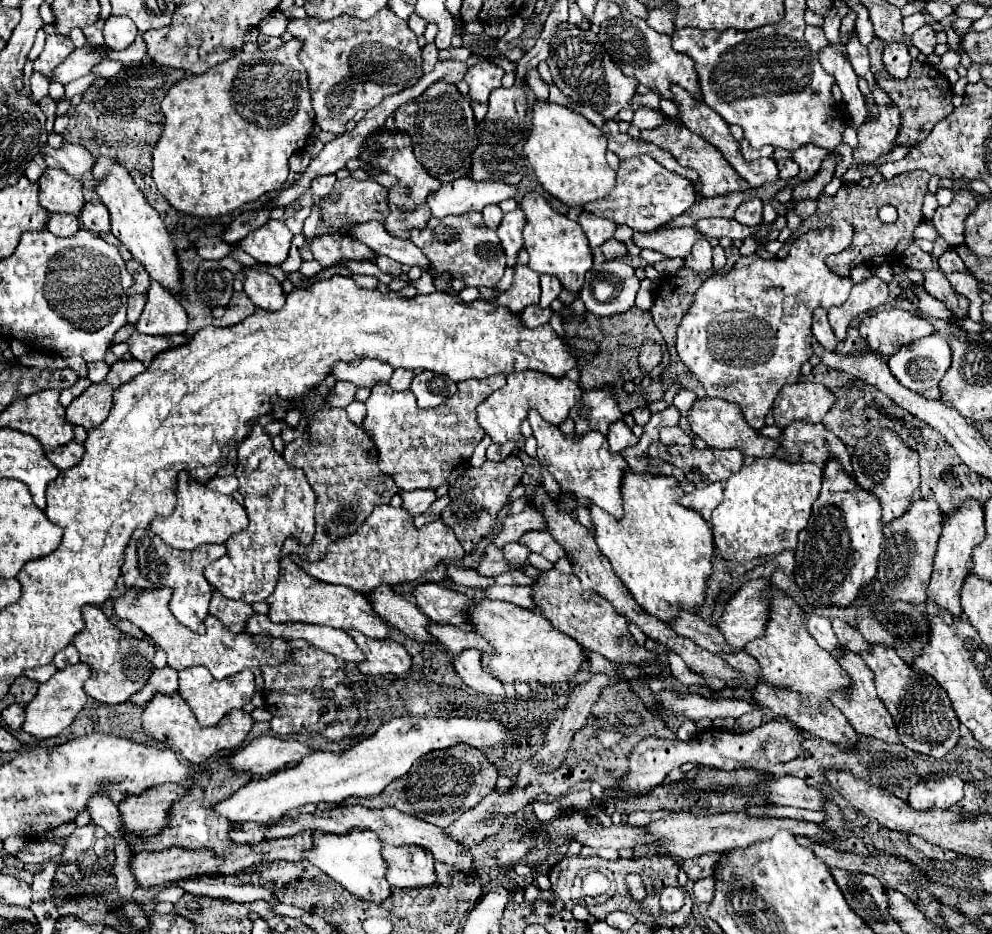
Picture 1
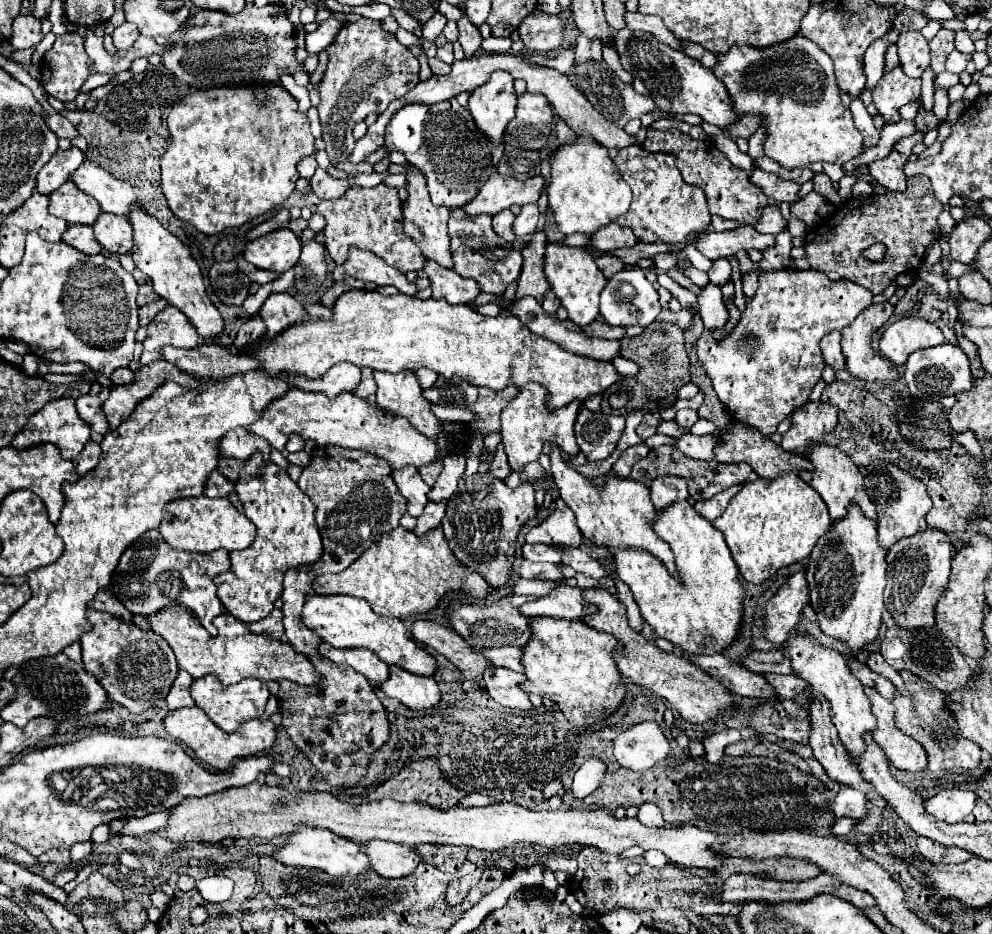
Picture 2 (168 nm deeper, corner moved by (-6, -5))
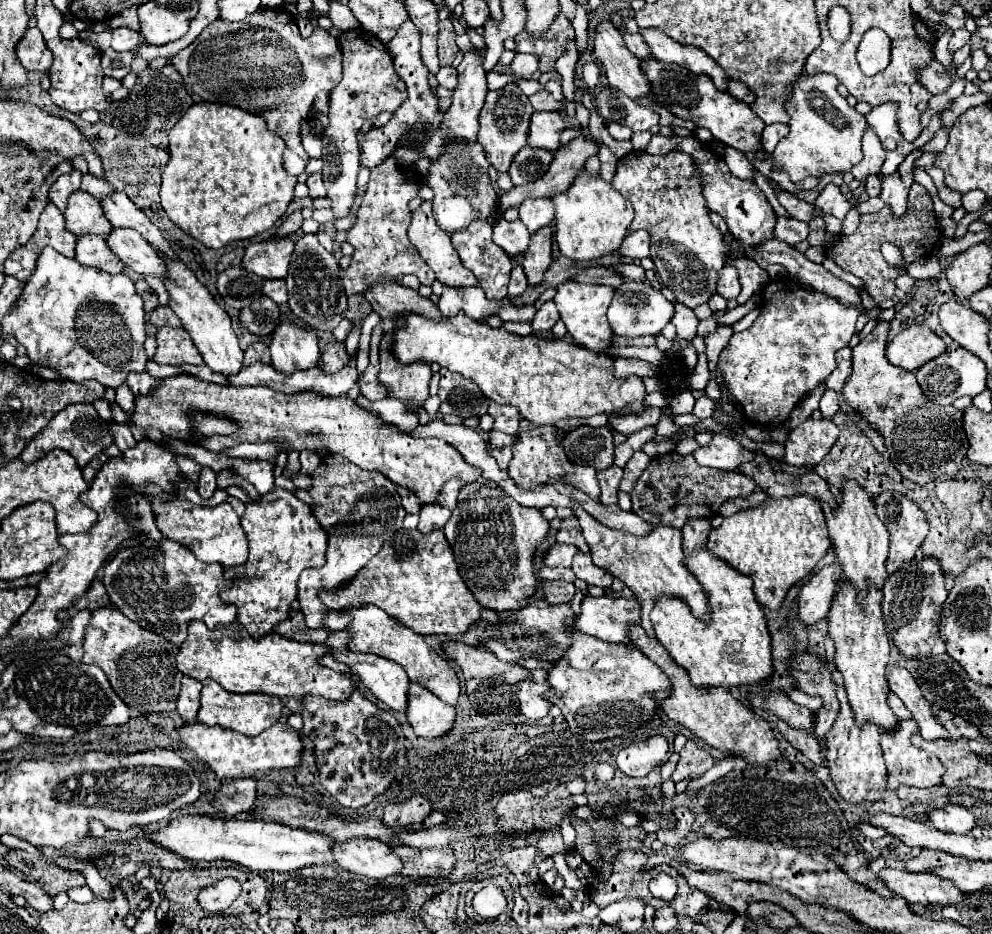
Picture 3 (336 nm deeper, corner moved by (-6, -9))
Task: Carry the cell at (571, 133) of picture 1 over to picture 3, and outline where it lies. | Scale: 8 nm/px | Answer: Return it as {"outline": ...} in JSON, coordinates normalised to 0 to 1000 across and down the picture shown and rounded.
{"outline":[[[590,180],[582,184],[574,203],[555,210],[555,216],[559,223],[559,257],[566,272],[578,278],[598,278],[622,268],[638,236],[636,216],[616,195],[610,195],[606,186],[596,186]]]}

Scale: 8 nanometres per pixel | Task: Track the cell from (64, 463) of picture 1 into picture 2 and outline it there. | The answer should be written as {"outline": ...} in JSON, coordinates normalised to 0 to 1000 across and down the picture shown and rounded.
{"outline":[[[88,473],[84,484],[80,486],[80,490],[76,493],[76,501],[78,501],[80,510],[94,503],[98,499],[98,495],[100,495],[100,488],[102,488],[102,478],[96,475],[96,473]]]}

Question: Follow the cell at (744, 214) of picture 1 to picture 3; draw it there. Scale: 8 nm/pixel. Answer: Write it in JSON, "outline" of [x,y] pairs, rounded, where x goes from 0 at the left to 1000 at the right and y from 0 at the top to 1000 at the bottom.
{"outline":[[[789,231],[783,233],[783,242],[779,246],[779,253],[783,257],[789,257],[789,259],[793,259],[797,263],[811,257],[814,251],[816,251],[814,238],[807,238],[807,236],[801,236],[801,233],[789,233]]]}

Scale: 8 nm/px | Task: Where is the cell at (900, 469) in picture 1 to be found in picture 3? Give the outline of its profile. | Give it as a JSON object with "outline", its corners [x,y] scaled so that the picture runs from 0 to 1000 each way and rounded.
{"outline":[[[892,525],[886,529],[886,533],[882,531],[882,544],[884,544],[884,552],[886,557],[894,563],[896,572],[898,572],[898,585],[896,585],[896,595],[894,595],[894,612],[900,615],[910,602],[922,597],[924,593],[924,587],[930,582],[932,574],[934,574],[934,567],[936,567],[936,559],[934,559],[934,552],[932,548],[926,544],[924,537],[920,537],[918,533],[914,533],[912,529],[908,527],[902,527],[902,525]]]}

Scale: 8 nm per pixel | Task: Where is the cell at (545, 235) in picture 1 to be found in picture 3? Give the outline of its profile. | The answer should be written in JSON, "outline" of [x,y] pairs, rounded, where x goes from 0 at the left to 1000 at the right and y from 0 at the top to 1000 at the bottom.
{"outline":[[[566,302],[561,306],[561,315],[557,323],[561,325],[564,338],[572,349],[572,355],[582,364],[582,368],[588,368],[594,375],[608,375],[616,368],[616,351],[610,340],[612,328],[616,325],[618,319],[618,308],[614,306],[602,306],[602,304],[586,304],[586,302]]]}

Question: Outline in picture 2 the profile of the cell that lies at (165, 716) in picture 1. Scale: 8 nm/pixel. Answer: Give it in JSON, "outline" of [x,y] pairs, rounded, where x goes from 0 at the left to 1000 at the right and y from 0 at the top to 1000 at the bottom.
{"outline":[[[199,756],[195,758],[180,758],[180,760],[174,760],[168,764],[166,769],[166,782],[170,788],[174,790],[180,790],[184,792],[195,805],[197,809],[201,812],[201,816],[213,820],[215,824],[221,824],[221,827],[227,827],[227,824],[233,824],[235,816],[237,814],[245,814],[245,812],[251,812],[251,809],[257,809],[265,803],[271,803],[275,801],[277,792],[279,792],[279,777],[273,773],[273,771],[251,771],[251,773],[245,773],[243,779],[239,784],[225,784],[221,782],[205,760],[201,760]]]}

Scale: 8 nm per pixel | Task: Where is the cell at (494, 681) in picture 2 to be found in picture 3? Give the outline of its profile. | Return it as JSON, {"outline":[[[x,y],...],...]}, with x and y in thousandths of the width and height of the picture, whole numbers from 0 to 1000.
{"outline":[[[535,728],[521,730],[521,749],[523,749],[523,764],[531,767],[533,771],[545,771],[553,762],[551,749],[547,743],[551,741],[551,732],[539,732]]]}

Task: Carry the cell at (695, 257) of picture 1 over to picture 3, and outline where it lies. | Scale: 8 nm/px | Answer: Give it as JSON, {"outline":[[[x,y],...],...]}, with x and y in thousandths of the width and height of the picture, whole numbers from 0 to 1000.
{"outline":[[[729,285],[729,289],[725,289],[723,313],[733,321],[745,317],[747,306],[745,306],[745,300],[743,300],[743,289],[739,285]]]}

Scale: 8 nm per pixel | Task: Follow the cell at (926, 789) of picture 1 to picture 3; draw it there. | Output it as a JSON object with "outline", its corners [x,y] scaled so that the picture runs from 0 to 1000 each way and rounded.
{"outline":[[[955,861],[951,865],[943,865],[936,872],[936,878],[945,889],[957,893],[975,893],[983,884],[981,869],[971,861]]]}

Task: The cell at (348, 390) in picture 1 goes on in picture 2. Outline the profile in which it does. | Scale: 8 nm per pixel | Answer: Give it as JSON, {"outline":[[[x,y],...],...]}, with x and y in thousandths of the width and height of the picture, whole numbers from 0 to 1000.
{"outline":[[[364,394],[364,398],[366,398],[366,407],[364,407],[364,411],[360,413],[358,422],[360,422],[362,426],[370,426],[370,424],[378,422],[380,413],[378,413],[378,407],[376,407],[376,396],[374,396],[374,394]]]}

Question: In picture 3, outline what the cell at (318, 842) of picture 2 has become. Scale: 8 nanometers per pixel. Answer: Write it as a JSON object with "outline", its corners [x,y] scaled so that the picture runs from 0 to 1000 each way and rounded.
{"outline":[[[178,874],[170,884],[152,895],[154,901],[191,921],[231,921],[257,934],[295,934],[314,925],[332,925],[334,897],[305,887],[265,878],[223,878],[211,874]]]}

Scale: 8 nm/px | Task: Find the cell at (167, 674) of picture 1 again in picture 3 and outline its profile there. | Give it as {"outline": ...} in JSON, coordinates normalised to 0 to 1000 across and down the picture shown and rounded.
{"outline":[[[184,724],[182,743],[178,747],[178,762],[186,771],[197,771],[199,760],[201,760],[201,741],[203,741],[203,730],[191,724]]]}

